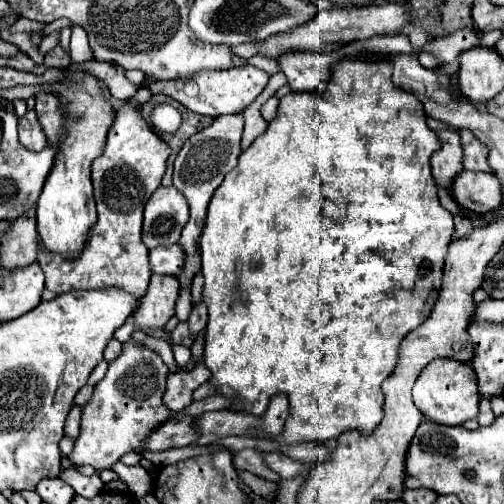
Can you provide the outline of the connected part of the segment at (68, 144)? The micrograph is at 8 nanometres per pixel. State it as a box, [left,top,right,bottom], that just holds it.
[36,73,114,259]

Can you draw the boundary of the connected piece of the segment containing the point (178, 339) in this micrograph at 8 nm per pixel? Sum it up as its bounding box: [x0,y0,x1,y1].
[170,323,192,347]

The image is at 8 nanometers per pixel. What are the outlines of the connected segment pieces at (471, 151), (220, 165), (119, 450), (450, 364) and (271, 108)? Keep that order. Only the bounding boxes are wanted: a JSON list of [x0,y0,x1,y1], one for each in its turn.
[[460,131,490,173],[174,115,244,321],[66,341,170,471],[414,359,478,425],[260,97,278,123]]

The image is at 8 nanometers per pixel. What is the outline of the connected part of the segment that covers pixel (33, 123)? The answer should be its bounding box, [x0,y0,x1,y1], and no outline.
[18,111,48,151]

